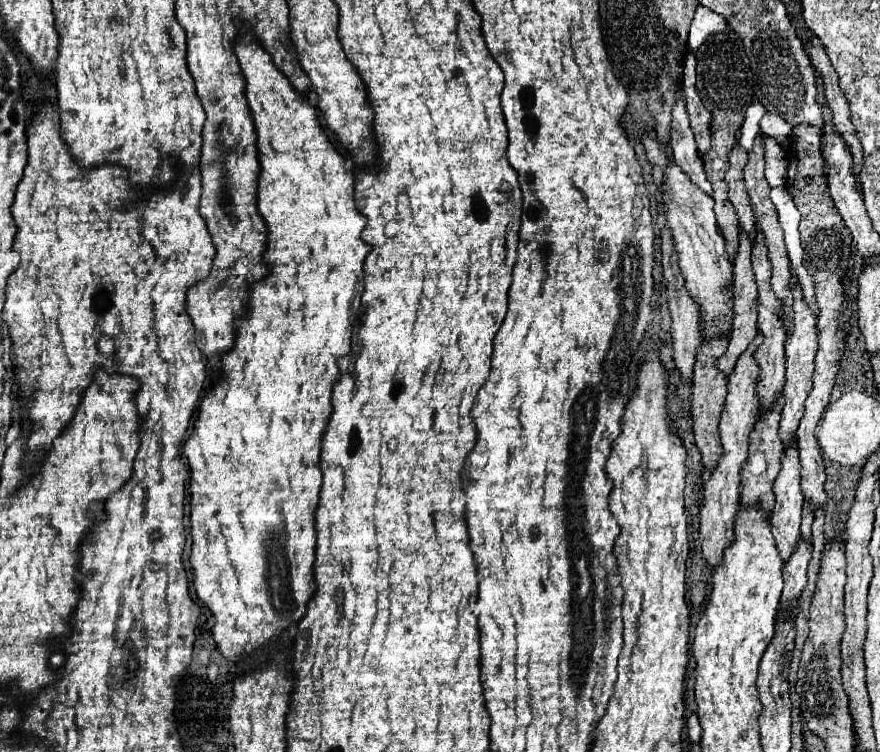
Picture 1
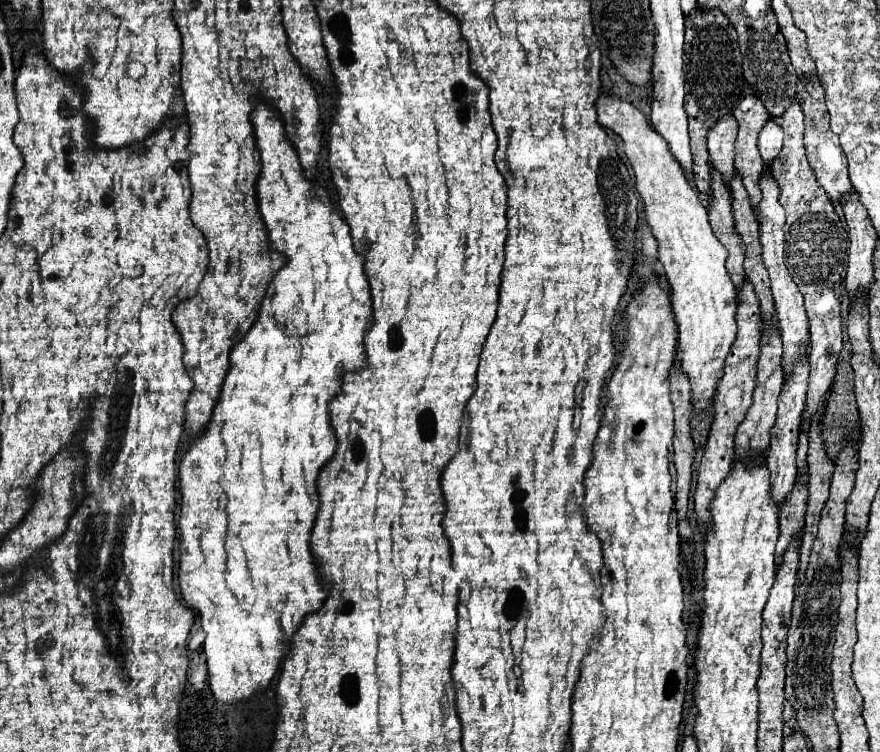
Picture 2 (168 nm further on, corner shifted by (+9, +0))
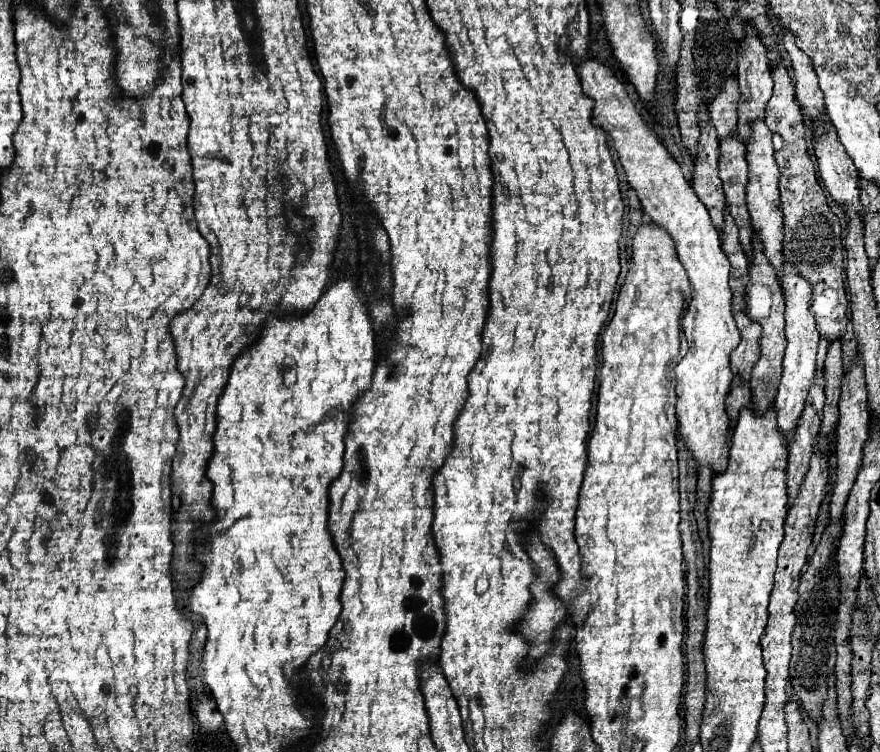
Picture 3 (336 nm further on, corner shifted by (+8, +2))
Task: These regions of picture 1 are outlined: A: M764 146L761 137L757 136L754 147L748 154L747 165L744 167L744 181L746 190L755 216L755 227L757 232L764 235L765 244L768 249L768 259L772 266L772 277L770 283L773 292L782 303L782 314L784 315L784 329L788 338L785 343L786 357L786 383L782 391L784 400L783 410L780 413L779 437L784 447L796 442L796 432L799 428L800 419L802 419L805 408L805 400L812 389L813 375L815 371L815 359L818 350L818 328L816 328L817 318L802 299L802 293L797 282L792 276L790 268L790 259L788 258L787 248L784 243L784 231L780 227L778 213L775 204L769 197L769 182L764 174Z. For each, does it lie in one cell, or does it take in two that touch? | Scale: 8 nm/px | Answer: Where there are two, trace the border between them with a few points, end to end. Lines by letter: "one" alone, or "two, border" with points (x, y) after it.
A: two, border (792, 276), (790, 288), (792, 294), (793, 328), (790, 336)

